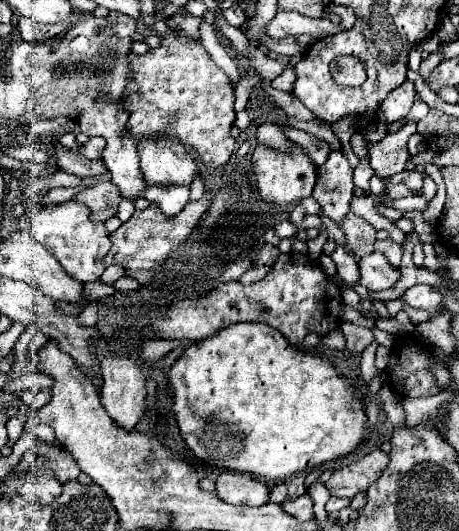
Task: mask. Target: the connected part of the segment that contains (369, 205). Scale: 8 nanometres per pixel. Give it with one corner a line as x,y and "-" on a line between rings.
370,194
368,197
354,196
350,203
350,210
356,215
367,220
376,231
386,230
390,234
390,238
398,244
404,244
404,232
397,228
394,222
391,222
388,218
380,216
377,213
376,206
374,204
374,196

